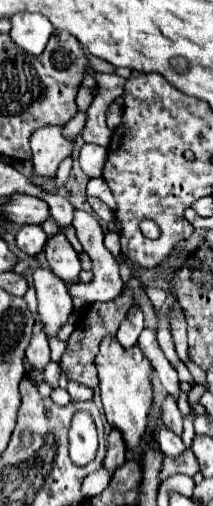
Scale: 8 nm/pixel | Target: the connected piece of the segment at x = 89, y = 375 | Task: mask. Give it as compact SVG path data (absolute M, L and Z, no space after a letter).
M123 295L119 297L119 301L95 302L89 305L84 313L83 319L79 321L79 327L71 335L63 357L61 357L61 367L65 369L69 381L77 381L77 383L81 383L81 385L85 385L89 389L95 389L99 385L97 371L95 371L95 363L93 363L93 359L95 359L97 351L99 351L99 343L101 343L103 337L116 336L119 323L127 315L127 311L129 309L123 306Z

